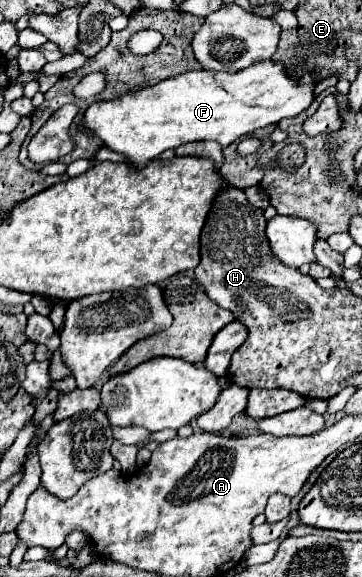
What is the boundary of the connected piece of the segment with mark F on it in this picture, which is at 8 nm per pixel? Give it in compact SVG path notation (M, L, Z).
M275 60L253 62L251 66L239 72L211 72L211 70L191 70L179 76L173 76L157 86L149 86L145 90L137 90L133 94L125 94L113 102L95 102L89 106L81 120L81 128L93 132L103 144L115 152L127 156L131 164L143 168L147 162L155 160L163 150L177 148L187 142L197 140L215 140L221 146L229 146L231 142L243 138L245 134L277 124L283 118L295 118L303 110L311 106L315 98L315 74L305 74L301 80L289 78L285 66Z

